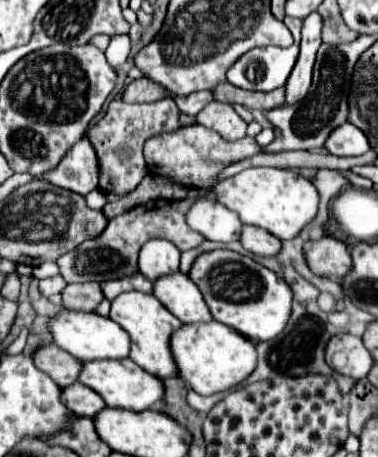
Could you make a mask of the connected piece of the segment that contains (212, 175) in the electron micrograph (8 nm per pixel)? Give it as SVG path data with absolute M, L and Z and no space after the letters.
M190 125L182 127L174 133L162 133L146 141L144 145L144 157L148 163L148 171L152 175L170 177L172 181L192 187L192 189L206 189L214 187L218 183L218 175L222 169L226 169L230 163L242 161L246 157L252 157L256 153L264 153L264 149L254 139L242 139L242 141L222 141L220 135L204 125Z

